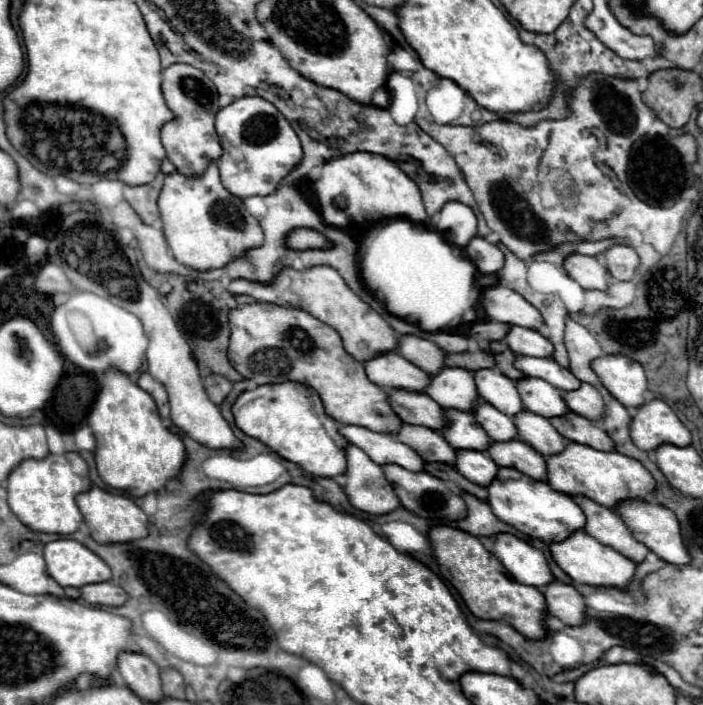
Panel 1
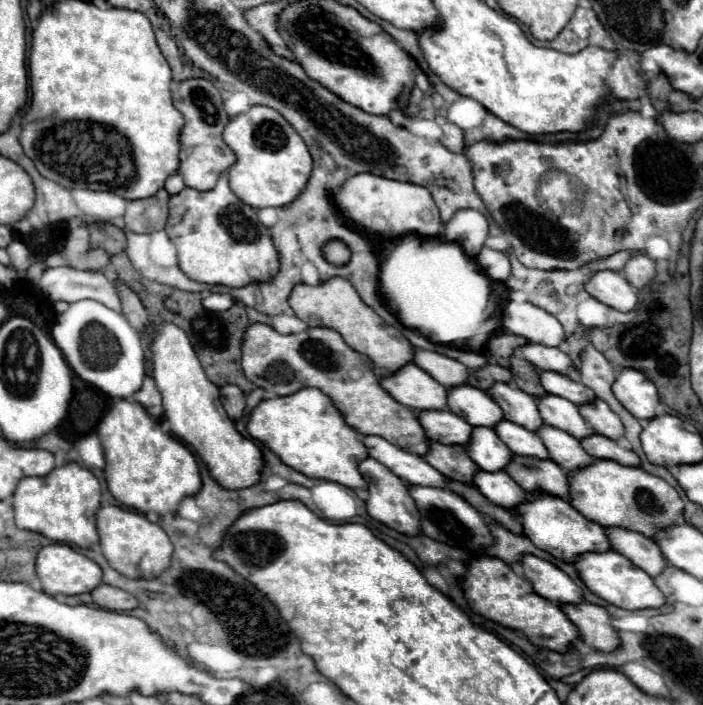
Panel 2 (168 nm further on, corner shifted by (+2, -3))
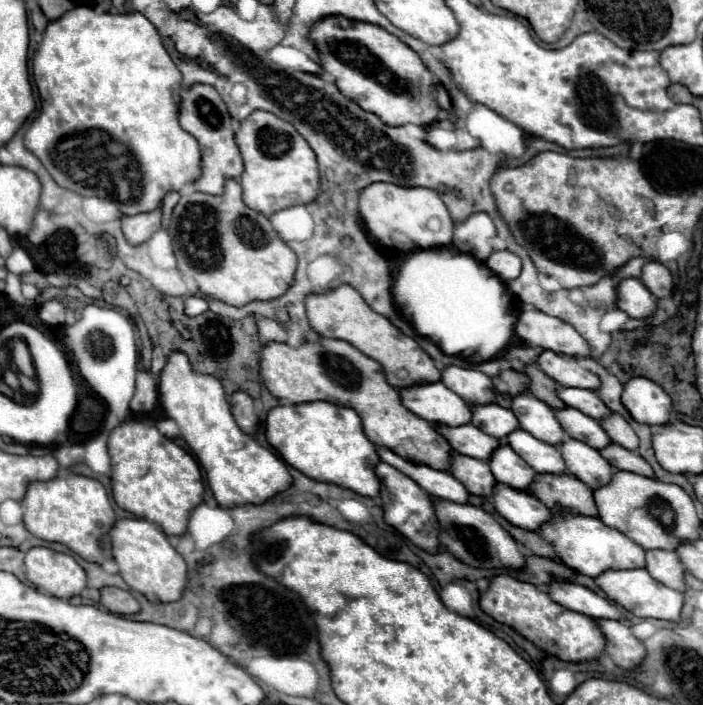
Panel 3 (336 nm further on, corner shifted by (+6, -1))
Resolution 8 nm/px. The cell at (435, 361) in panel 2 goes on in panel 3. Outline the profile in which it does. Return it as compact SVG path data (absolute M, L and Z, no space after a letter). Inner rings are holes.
M450 365L442 371L442 383L456 395L460 395L468 405L488 405L494 403L496 397L492 379L476 369Z

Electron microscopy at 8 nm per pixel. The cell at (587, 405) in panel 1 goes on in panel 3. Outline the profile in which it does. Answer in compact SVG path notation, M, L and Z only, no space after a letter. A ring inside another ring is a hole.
M616 413L616 415L608 417L608 419L604 419L602 427L604 427L604 431L608 433L608 437L614 443L618 443L618 445L622 445L622 447L626 447L630 451L636 451L640 447L640 439L636 437L634 429L626 423L626 419L622 419L622 415Z

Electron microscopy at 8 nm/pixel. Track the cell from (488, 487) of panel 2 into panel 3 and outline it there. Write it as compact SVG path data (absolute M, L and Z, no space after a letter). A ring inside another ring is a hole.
M498 483L492 497L496 511L506 521L512 521L512 525L520 525L520 529L538 531L540 525L544 525L544 521L552 517L552 511L546 505L540 505L536 497L524 491L516 491L508 485Z

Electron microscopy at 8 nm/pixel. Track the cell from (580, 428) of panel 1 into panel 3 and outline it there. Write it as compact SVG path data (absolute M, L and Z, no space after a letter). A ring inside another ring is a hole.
M616 443L604 447L600 451L600 455L616 469L620 471L630 471L630 473L638 473L644 477L654 477L654 469L648 465L648 461L644 461L636 451L628 451Z

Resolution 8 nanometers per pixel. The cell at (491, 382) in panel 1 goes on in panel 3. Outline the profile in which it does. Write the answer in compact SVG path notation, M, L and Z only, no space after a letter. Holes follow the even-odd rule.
M522 393L514 397L512 411L518 417L522 429L540 441L558 447L568 439L568 433L564 433L562 425L556 421L554 409L536 399L532 393Z

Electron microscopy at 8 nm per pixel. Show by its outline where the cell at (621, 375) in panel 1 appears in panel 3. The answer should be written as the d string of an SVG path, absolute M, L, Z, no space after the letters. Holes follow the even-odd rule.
M634 377L624 385L622 403L638 423L666 425L670 423L670 395L646 377Z

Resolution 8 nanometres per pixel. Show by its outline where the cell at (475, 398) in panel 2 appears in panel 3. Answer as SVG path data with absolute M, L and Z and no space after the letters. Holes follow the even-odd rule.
M496 403L490 405L478 405L472 407L472 425L476 425L478 429L482 429L484 433L502 439L508 433L520 429L520 423L516 419L516 415L510 409L504 409Z

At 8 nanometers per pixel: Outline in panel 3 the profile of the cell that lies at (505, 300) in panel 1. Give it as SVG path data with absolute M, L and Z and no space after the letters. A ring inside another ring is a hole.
M522 309L516 323L516 335L528 345L564 353L576 359L592 357L592 351L582 335L558 317L550 317L536 309Z

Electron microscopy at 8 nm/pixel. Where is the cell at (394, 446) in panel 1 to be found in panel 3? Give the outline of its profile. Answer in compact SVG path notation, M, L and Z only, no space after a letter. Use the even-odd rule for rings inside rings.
M378 449L378 455L384 463L388 463L388 465L396 467L398 471L406 473L408 477L412 477L432 497L452 501L452 503L466 503L468 501L468 495L470 495L468 489L452 473L436 471L426 465L416 465L416 463L404 461L396 453L392 453L390 449Z

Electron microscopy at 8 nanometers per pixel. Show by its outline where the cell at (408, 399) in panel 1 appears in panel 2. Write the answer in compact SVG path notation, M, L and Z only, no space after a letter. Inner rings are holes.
M418 411L418 421L424 427L424 433L432 441L444 445L466 445L470 439L472 425L452 411Z

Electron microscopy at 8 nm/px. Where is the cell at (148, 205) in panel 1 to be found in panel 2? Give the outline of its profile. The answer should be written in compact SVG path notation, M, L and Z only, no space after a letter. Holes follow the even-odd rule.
M162 187L148 199L134 199L126 203L124 221L134 233L152 233L164 229L168 219L168 191Z

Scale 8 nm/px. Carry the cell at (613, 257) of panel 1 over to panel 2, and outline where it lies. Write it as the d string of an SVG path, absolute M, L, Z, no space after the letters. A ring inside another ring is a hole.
M634 253L626 261L622 275L624 275L624 279L628 279L628 283L632 283L632 287L642 289L654 277L654 261L650 257L646 257L644 253Z

